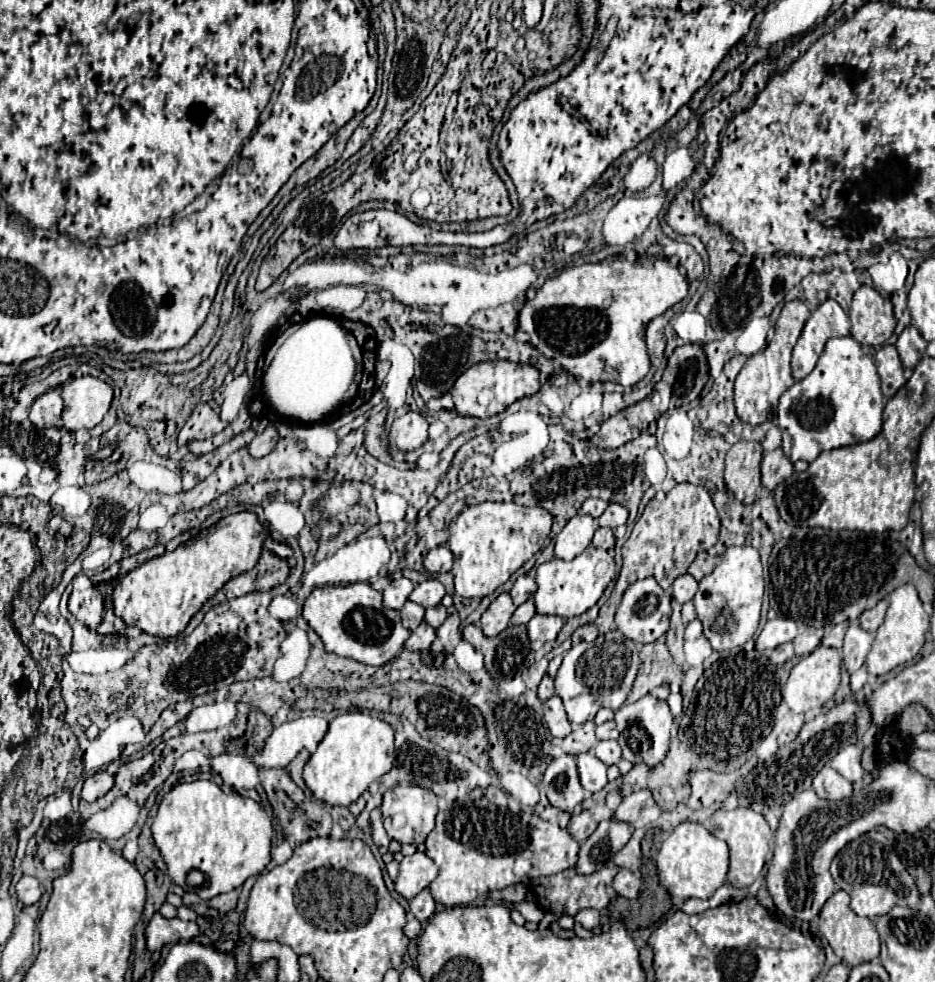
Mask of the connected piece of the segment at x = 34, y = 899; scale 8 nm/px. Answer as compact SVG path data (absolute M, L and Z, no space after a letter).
M23 875L15 889L17 889L17 899L23 905L35 905L41 899L41 883L35 877Z

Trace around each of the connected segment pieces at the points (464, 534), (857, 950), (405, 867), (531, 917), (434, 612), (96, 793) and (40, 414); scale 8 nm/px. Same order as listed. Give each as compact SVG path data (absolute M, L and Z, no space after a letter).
M485 501L467 507L457 521L449 525L449 549L455 555L451 569L455 577L455 593L461 597L491 595L499 589L527 559L541 551L543 541L551 531L553 517L543 507L523 507L517 503Z
M845 891L833 893L833 897L823 905L819 913L819 927L825 939L829 941L831 949L835 951L835 955L845 963L859 965L879 957L879 935L875 931L875 925L867 917L859 917L855 911L851 911L849 895Z
M415 853L411 857L403 857L403 861L399 865L399 875L395 879L395 891L401 897L405 897L407 901L411 901L435 877L437 877L437 865L425 853Z
M523 901L523 903L517 903L517 905L513 905L523 917L525 917L525 921L533 921L533 923L539 923L541 919L543 919L543 909L537 905L537 903L529 903L529 901Z
M435 605L435 607L429 607L427 611L425 611L425 621L431 625L431 627L439 627L439 625L443 625L443 621L447 619L447 609L443 607L443 605Z
M101 771L101 773L95 773L93 777L89 777L83 785L83 791L81 791L81 799L87 801L87 803L93 803L97 799L101 799L107 791L111 791L115 785L115 779L107 773L107 771Z
M57 387L47 391L33 403L29 419L37 429L51 429L59 425L61 411L63 411L63 399L61 399L61 387Z

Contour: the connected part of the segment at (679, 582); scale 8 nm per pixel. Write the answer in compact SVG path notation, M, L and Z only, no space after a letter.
M681 575L679 579L675 579L675 583L671 587L671 593L673 593L673 599L683 605L683 603L687 603L695 597L697 581L691 575Z

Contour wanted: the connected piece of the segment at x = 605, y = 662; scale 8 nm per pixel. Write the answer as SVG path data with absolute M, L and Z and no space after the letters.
M609 631L607 635L601 635L595 643L587 645L585 649L583 647L585 645L581 641L565 655L563 665L559 667L555 677L557 695L563 699L569 721L575 725L583 725L595 719L601 707L621 707L631 693L637 675L637 649L619 631Z

